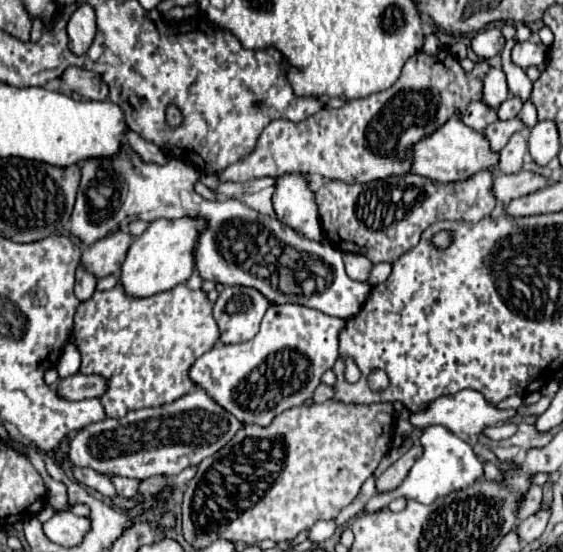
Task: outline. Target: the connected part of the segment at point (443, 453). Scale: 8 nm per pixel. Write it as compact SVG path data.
M429 425L423 429L419 443L423 445L423 455L415 461L415 465L411 467L409 475L405 477L405 481L387 493L379 493L375 495L367 505L365 511L373 513L377 509L387 507L395 497L405 497L405 499L415 499L419 503L433 503L439 497L445 497L453 491L465 489L473 483L477 483L483 477L483 463L477 459L477 455L473 453L471 445L465 443L461 437L453 435L451 431L447 431L441 425Z

